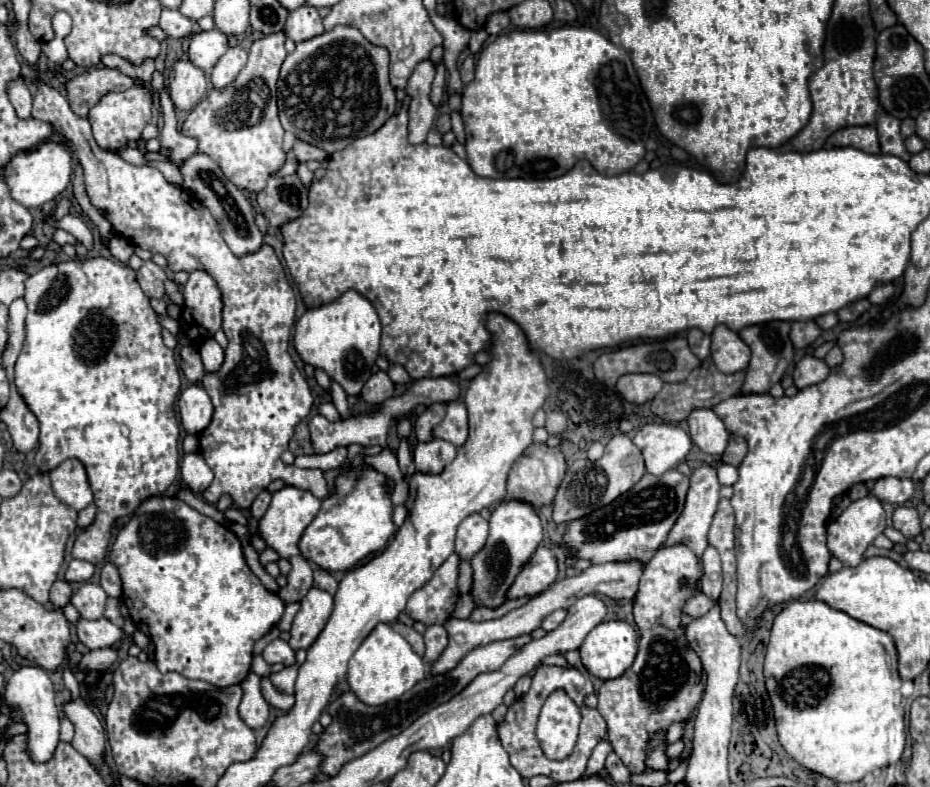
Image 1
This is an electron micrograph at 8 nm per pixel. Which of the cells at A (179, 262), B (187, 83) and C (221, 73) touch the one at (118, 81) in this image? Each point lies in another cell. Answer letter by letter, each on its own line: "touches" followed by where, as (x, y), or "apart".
A: touches (72, 109)
B: apart
C: apart

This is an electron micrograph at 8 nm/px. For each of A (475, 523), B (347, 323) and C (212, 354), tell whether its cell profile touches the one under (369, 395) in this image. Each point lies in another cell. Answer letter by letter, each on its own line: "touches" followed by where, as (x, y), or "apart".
A: apart
B: touches (364, 383)
C: apart

